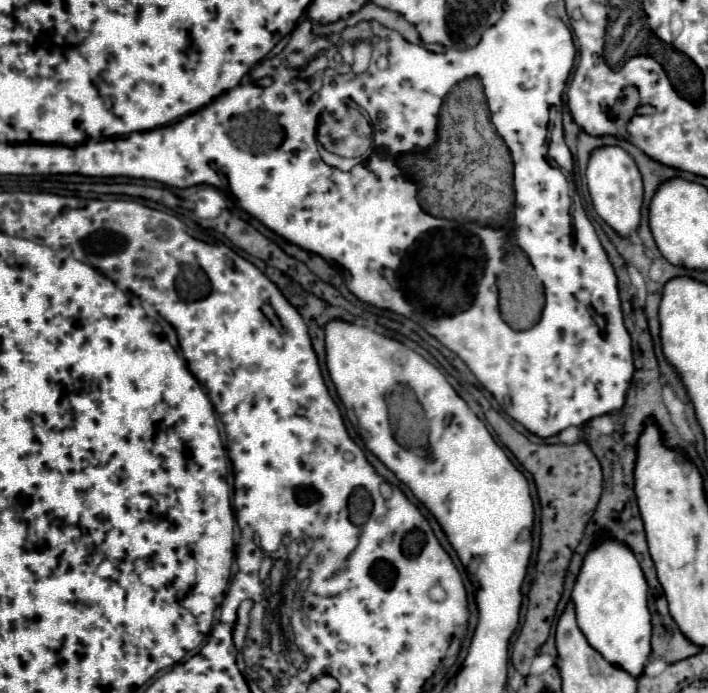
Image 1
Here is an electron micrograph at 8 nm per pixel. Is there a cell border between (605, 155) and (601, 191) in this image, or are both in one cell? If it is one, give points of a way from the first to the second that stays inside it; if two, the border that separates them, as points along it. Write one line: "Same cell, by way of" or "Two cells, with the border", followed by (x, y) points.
Same cell, by way of (607, 173)

